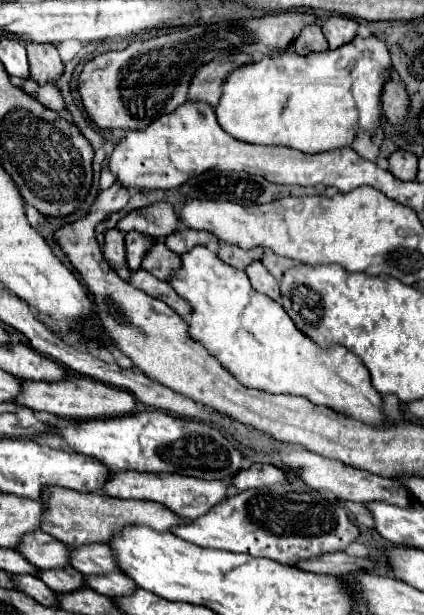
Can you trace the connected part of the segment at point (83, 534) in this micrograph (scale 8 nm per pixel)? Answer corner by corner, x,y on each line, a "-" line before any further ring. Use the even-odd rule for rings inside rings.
46,487
40,501
44,505
40,529
52,535
54,539
60,539
68,547
80,547
88,543
108,543
110,537
124,525
150,525
156,531
168,531
174,525
186,523
178,515
172,515
166,507
160,507
160,503
114,499
102,493
80,495
78,491
64,491
62,487

